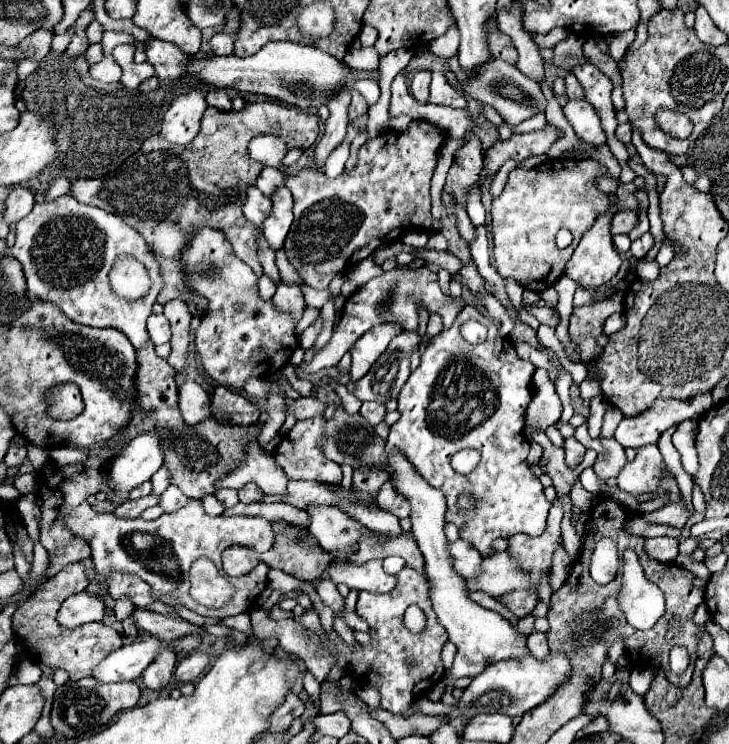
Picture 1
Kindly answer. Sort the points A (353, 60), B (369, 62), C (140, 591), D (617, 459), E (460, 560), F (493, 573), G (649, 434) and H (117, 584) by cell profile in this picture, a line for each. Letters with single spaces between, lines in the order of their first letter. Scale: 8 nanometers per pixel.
A B
C H
D
E
F
G

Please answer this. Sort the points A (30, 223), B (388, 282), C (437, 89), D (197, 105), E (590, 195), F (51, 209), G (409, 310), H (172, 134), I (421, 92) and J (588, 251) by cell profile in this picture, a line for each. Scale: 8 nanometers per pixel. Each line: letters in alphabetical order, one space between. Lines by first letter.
A F
B G
C
D H
E
I
J

